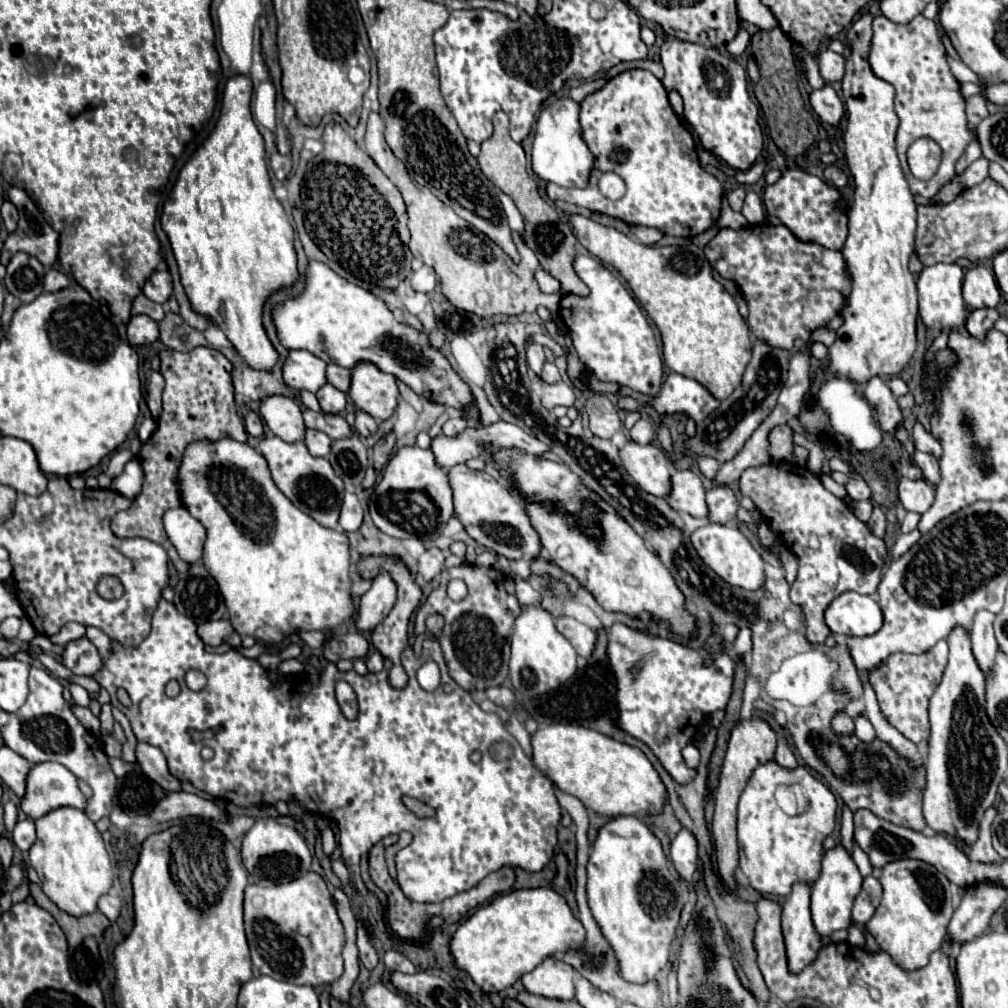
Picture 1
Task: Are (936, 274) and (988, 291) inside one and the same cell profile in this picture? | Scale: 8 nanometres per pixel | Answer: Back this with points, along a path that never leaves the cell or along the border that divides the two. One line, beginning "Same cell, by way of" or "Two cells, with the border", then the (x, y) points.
Two cells, with the border (965, 271), (962, 286), (962, 296), (965, 300), (966, 306), (969, 308), (969, 311)

